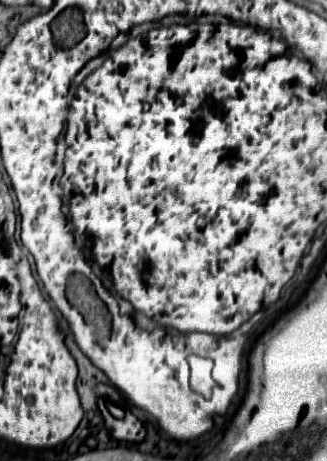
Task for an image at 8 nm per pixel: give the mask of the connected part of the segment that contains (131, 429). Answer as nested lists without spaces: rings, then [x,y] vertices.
[[[98,399],[98,407],[100,407],[102,419],[104,419],[104,423],[106,423],[106,429],[108,429],[108,433],[110,433],[114,439],[118,439],[118,441],[128,441],[128,443],[140,443],[140,441],[146,437],[146,429],[144,429],[144,425],[142,425],[142,421],[138,421],[130,411],[126,413],[124,419],[114,419],[114,417],[108,413],[108,409],[106,409],[106,405],[104,405],[102,399]]]

